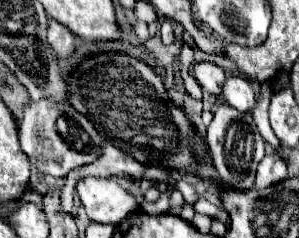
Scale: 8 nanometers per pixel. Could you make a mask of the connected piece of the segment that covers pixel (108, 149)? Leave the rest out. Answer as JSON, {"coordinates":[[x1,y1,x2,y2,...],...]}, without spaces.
{"coordinates":[[104,144,102,146,102,154,92,162,92,164,84,164,80,168,74,168,68,174,68,180,64,184,62,190,62,208,70,210,74,194,76,194,76,184,86,176,96,176,96,178,126,178,126,180,134,180,134,178,142,178,144,174,144,164,140,164,138,160,134,160,132,156,124,154,122,150,118,150,112,144]]}

